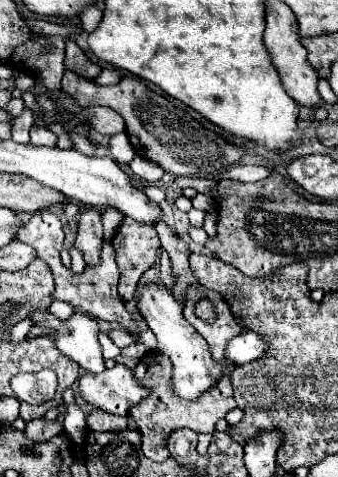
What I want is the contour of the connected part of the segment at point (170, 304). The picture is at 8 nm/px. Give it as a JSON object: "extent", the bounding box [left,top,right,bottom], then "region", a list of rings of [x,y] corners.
{"extent":[137,285,229,401],"region":[[[147,285],[139,295],[137,307],[143,313],[143,317],[147,319],[149,329],[157,337],[157,349],[161,353],[165,353],[173,363],[173,379],[171,379],[173,393],[187,401],[199,399],[205,391],[209,391],[221,379],[221,375],[229,363],[215,361],[211,357],[211,351],[209,351],[205,339],[183,319],[183,307],[165,287]]]}

